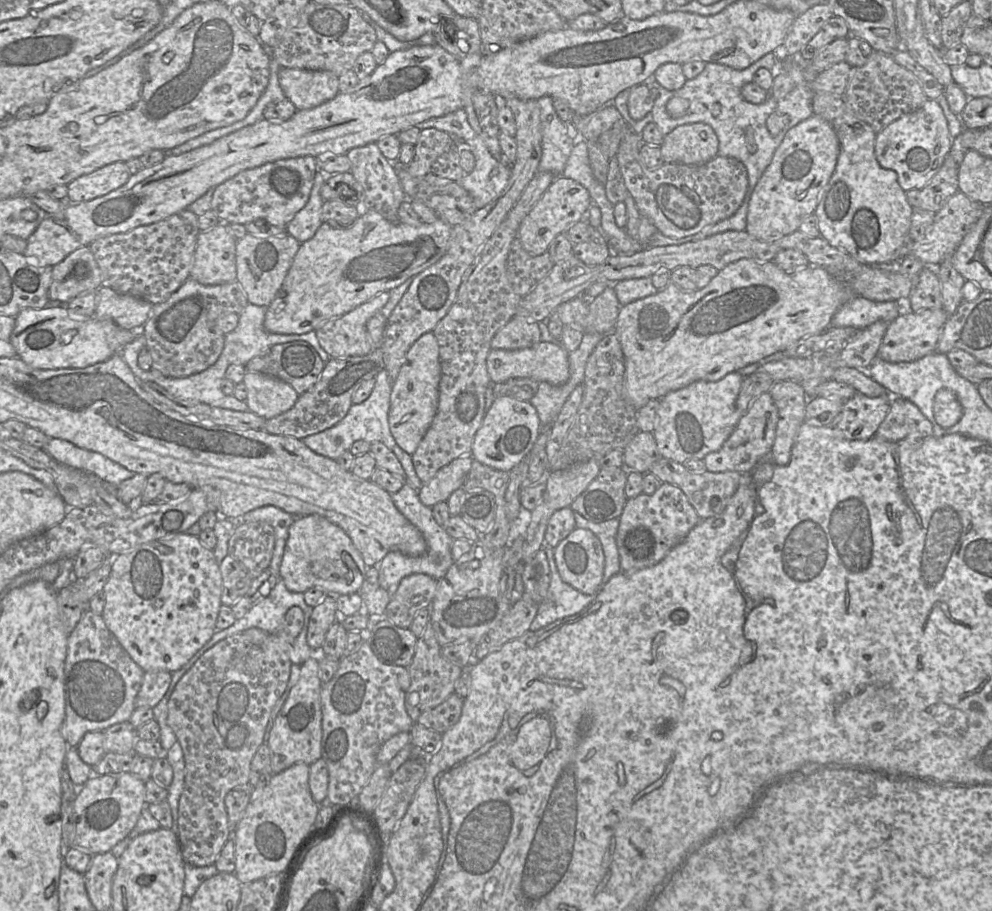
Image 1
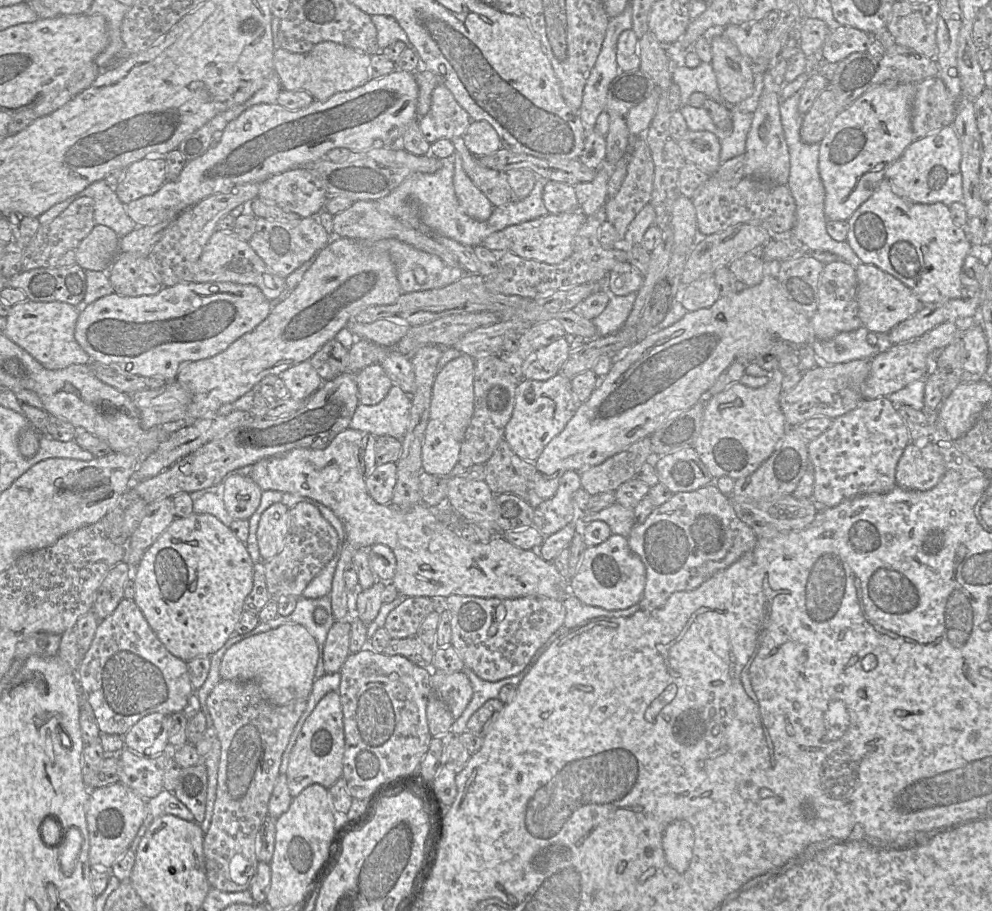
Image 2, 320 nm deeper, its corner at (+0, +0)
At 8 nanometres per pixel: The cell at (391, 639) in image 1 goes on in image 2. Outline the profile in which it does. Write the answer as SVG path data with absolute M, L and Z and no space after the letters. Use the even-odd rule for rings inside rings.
M411 636L401 639L392 638L383 653L392 656L400 655L421 668L431 669L434 650L416 636Z

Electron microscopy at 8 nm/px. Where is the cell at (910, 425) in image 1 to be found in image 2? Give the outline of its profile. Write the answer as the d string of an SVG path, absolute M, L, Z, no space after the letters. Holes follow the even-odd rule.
M911 441L896 467L896 484L907 491L929 491L946 472L945 461L932 441Z

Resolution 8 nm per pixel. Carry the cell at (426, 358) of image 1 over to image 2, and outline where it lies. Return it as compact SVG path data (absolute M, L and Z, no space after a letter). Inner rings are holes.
M461 354L436 374L430 404L430 415L422 446L423 471L448 476L457 466L467 427L474 414L474 359Z

